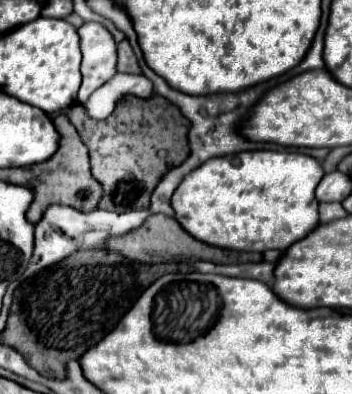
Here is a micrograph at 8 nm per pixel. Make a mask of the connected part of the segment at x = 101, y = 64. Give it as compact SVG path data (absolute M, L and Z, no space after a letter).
M85 22L79 30L79 48L83 54L79 102L85 102L99 86L117 72L117 44L113 36L97 22Z

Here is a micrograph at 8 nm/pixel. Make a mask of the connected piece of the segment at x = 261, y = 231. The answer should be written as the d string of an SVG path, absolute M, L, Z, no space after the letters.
M255 150L219 156L203 162L197 170L193 170L193 174L187 174L179 182L177 190L173 192L171 206L175 210L177 222L181 222L181 228L205 244L245 252L285 250L293 242L305 238L319 224L319 202L315 198L315 188L321 178L323 170L319 162L305 154Z

